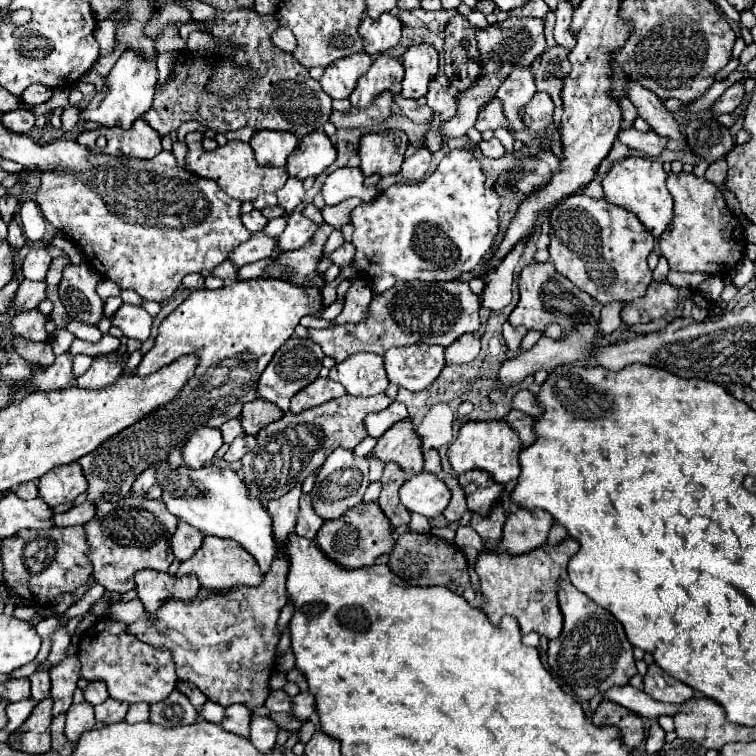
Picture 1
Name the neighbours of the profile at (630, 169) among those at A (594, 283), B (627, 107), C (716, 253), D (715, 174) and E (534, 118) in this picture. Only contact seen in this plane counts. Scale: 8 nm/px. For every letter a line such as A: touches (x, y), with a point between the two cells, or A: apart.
A: touches (633, 213)
B: apart
C: touches (672, 206)
D: apart
E: apart

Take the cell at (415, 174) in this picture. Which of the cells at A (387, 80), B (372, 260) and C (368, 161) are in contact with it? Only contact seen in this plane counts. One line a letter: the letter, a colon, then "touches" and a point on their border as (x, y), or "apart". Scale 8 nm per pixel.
A: apart
B: touches (414, 182)
C: touches (402, 162)

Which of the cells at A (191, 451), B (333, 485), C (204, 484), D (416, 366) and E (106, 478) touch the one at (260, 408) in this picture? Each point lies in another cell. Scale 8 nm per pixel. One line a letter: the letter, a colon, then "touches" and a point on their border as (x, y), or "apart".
A: apart
B: apart
C: apart
D: apart
E: touches (246, 403)

